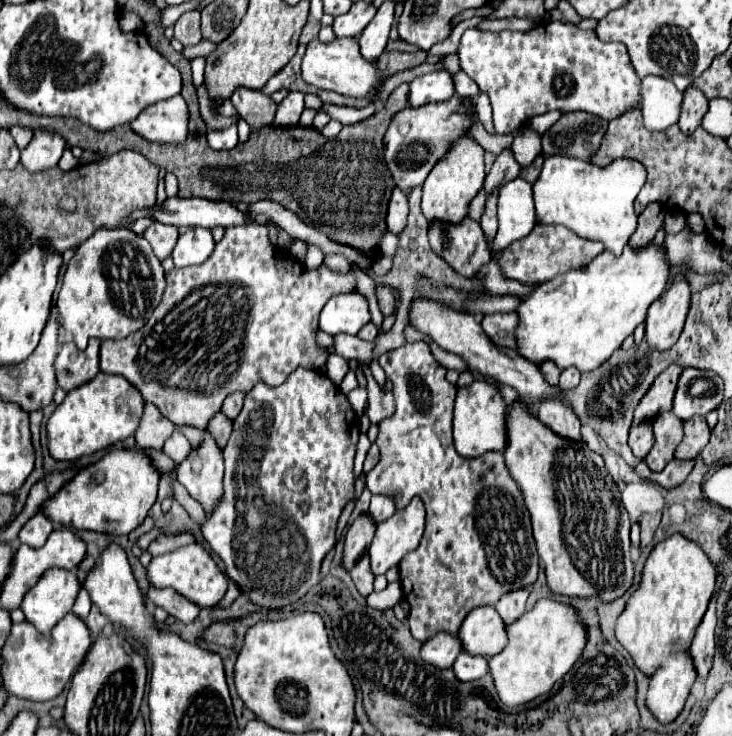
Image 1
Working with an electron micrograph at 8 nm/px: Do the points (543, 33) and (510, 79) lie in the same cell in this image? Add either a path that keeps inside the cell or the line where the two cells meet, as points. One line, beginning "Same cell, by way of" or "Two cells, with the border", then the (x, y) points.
Same cell, by way of (527, 49)

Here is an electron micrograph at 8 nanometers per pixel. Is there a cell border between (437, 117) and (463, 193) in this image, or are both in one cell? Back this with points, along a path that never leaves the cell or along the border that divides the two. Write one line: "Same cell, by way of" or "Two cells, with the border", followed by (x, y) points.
Two cells, with the border (421, 186), (426, 181), (432, 168), (438, 163), (438, 160), (441, 160), (442, 156), (449, 151), (450, 146), (460, 136), (469, 133)

